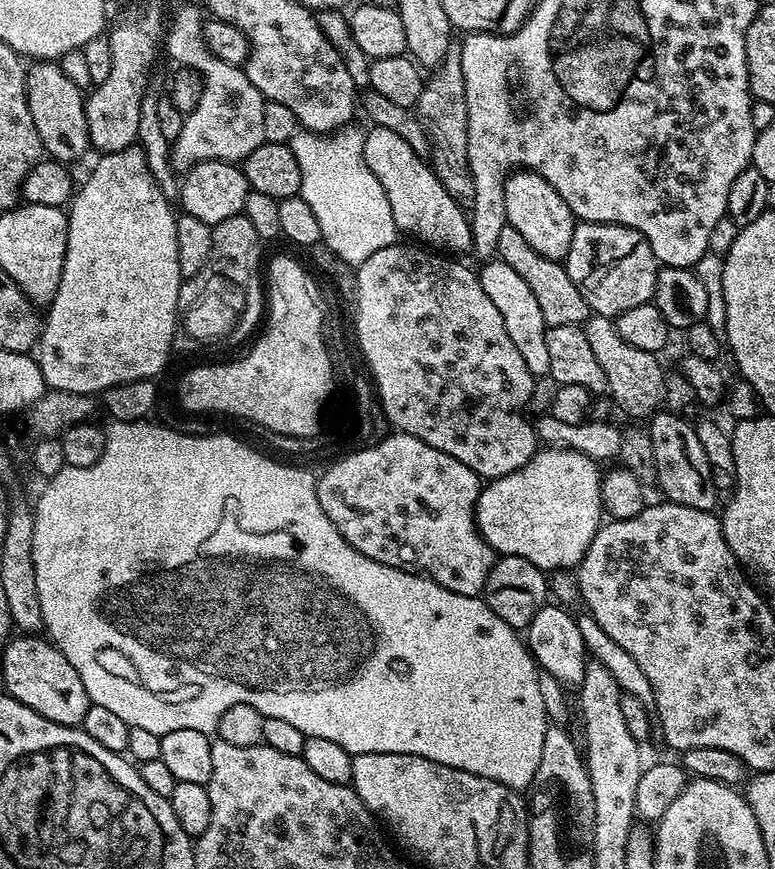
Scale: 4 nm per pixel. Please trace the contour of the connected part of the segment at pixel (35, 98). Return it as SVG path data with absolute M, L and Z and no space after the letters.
M36 62L31 65L26 72L26 90L28 91L28 105L30 106L30 118L34 118L34 126L40 135L40 141L44 144L44 152L49 157L61 162L73 162L84 151L89 151L88 127L86 126L86 103L85 93L66 74L62 74L59 63L56 62Z

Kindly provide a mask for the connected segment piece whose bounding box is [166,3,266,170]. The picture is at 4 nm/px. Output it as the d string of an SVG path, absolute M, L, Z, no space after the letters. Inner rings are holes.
M199 3L188 4L176 12L166 28L168 56L180 68L199 72L204 80L202 98L194 110L187 113L184 125L176 139L171 141L172 165L177 170L187 170L207 160L243 162L251 152L265 143L262 134L262 110L264 95L250 82L243 67L227 64L206 46L204 37L205 13ZM197 4L197 5L196 5ZM201 12L201 13L200 13Z

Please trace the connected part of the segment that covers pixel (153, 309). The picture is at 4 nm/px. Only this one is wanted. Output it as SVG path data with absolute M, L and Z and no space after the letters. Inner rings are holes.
M139 146L131 148L123 148L117 152L106 152L99 157L101 160L97 162L92 168L92 173L84 180L84 185L75 189L74 195L70 201L70 207L67 209L68 213L68 237L66 238L66 258L64 259L64 269L62 270L62 278L58 282L58 294L52 299L50 307L47 309L48 320L43 321L40 339L38 341L38 361L42 374L45 376L45 382L49 389L57 388L58 390L66 390L67 392L82 392L85 394L102 394L110 386L118 386L119 384L128 384L131 380L152 380L164 368L164 363L168 360L168 355L172 352L172 335L178 330L178 309L179 309L179 290L182 283L182 277L178 270L178 230L176 229L177 213L172 212L174 208L173 201L166 198L166 194L162 194L162 190L158 186L158 182L154 178L154 174L150 172L150 166L146 160L144 149Z

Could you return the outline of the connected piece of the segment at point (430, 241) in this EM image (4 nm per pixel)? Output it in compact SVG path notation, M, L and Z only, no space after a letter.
M375 125L370 130L365 133L363 156L371 172L382 181L390 198L397 229L420 238L419 241L429 247L456 256L468 254L473 246L471 221L465 209L464 212L461 209L461 203L442 186L435 169L394 130Z

